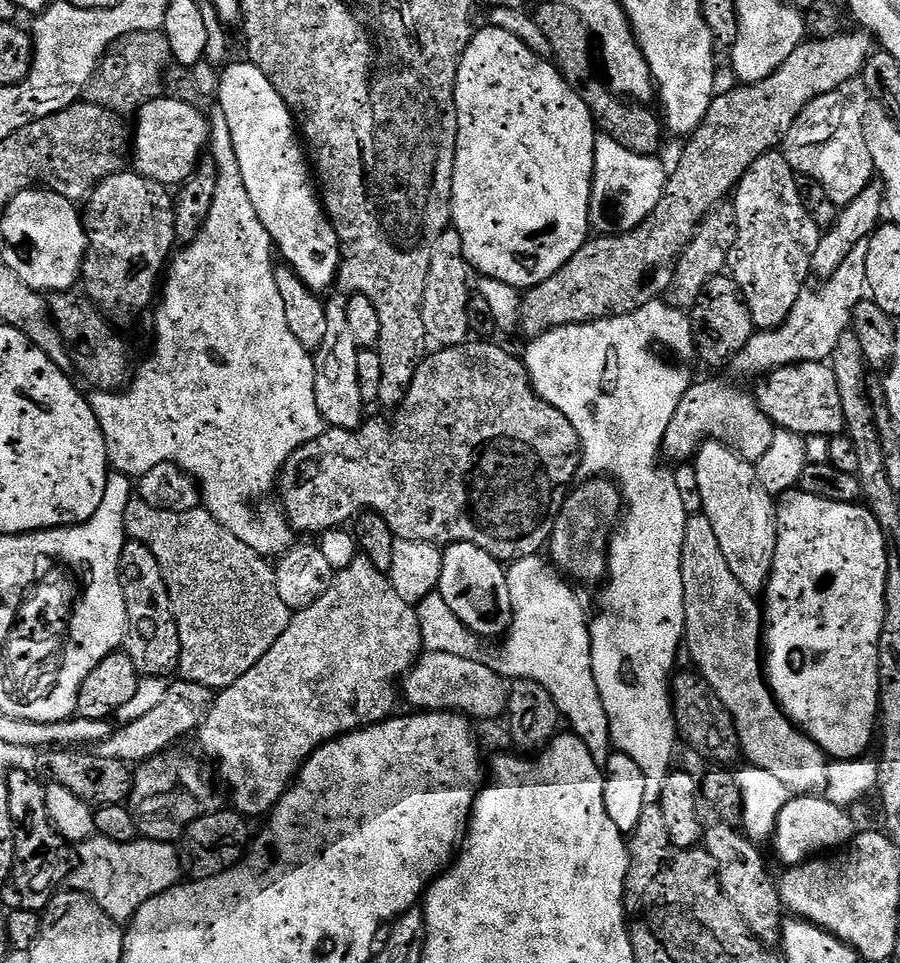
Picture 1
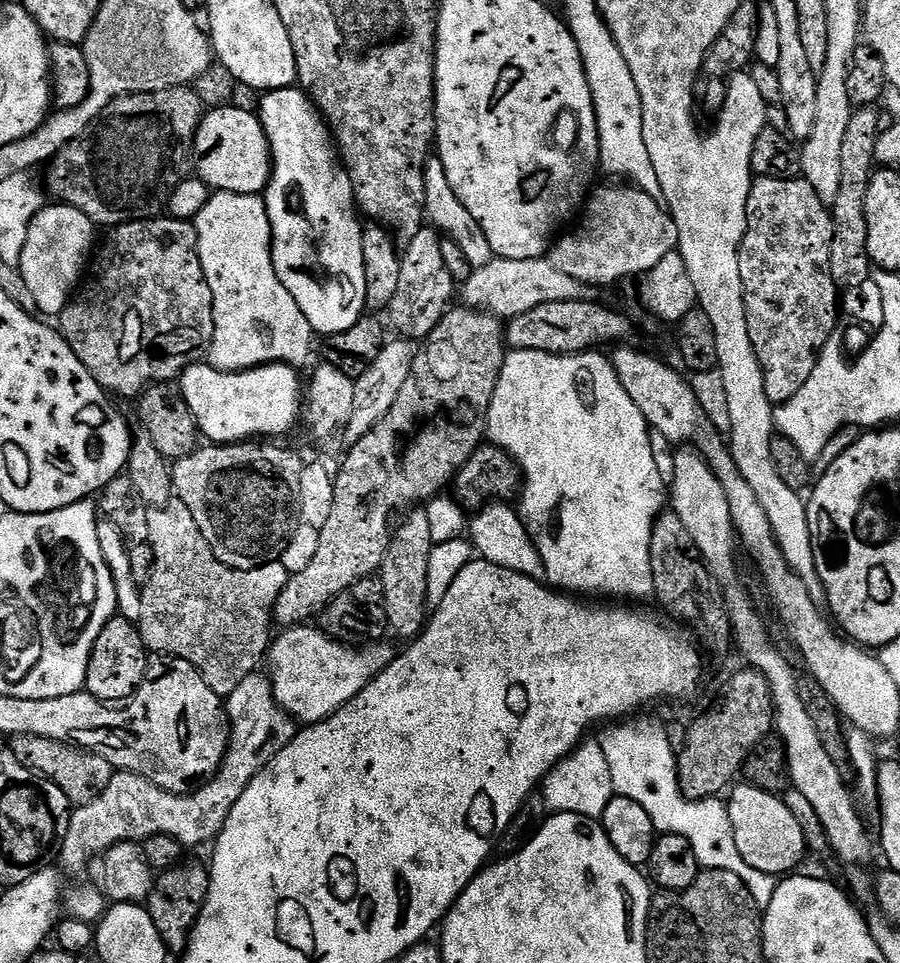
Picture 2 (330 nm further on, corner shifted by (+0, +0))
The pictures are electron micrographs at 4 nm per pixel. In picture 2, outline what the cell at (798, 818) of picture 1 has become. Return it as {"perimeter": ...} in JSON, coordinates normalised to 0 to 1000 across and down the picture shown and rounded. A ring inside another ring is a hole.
{"perimeter":[[[822,812],[808,823],[807,838],[820,887],[824,887],[829,899],[863,912],[888,902],[884,900],[889,892],[896,889],[891,858],[887,858],[886,850],[863,823],[842,820],[837,814]]]}

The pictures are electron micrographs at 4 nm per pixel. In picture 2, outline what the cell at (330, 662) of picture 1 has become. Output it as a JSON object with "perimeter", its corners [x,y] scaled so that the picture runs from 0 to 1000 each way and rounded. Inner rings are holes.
{"perimeter":[[[281,700],[278,704],[271,705],[266,710],[264,717],[260,717],[251,724],[253,751],[258,753],[258,761],[253,767],[253,784],[250,785],[244,801],[230,814],[226,814],[207,827],[180,820],[162,808],[150,806],[148,802],[130,801],[124,807],[122,816],[118,816],[118,820],[113,820],[113,825],[104,829],[104,833],[88,836],[81,842],[78,862],[73,862],[73,870],[69,874],[64,890],[66,896],[71,896],[72,907],[73,904],[92,907],[106,889],[113,888],[118,882],[126,881],[128,876],[159,874],[176,866],[198,870],[198,874],[206,879],[227,876],[230,872],[231,875],[239,873],[249,857],[253,855],[256,841],[260,841],[260,833],[269,829],[273,816],[278,816],[281,808],[329,765],[331,759],[330,749],[326,748],[304,725],[301,705],[297,701],[289,701]]]}

